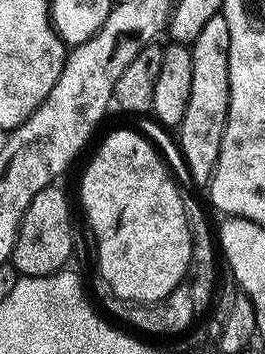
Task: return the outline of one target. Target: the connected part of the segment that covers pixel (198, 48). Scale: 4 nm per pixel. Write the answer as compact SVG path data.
M223 16L212 18L204 26L200 38L190 48L192 54L192 94L188 94L188 110L184 110L182 123L176 129L186 168L196 183L209 185L214 177L214 167L220 158L220 142L224 138L224 126L230 105L228 82L228 22Z

